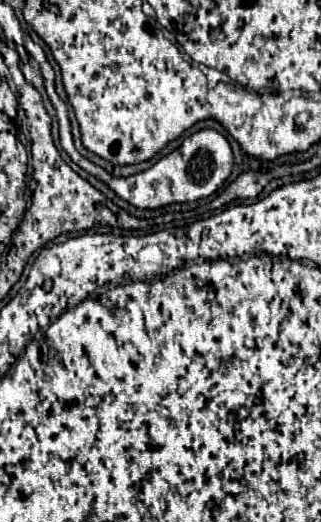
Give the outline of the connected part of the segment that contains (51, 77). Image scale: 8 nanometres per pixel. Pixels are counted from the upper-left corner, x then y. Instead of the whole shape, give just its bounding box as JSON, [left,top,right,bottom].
[39,58,233,208]

